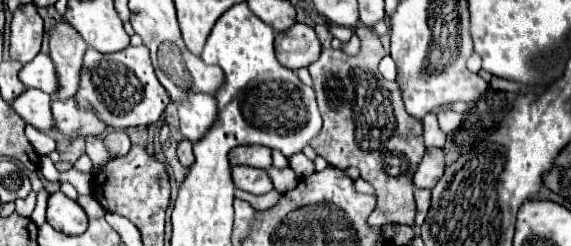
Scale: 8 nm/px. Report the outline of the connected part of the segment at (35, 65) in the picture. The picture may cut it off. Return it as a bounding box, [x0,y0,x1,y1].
[18,54,56,94]

